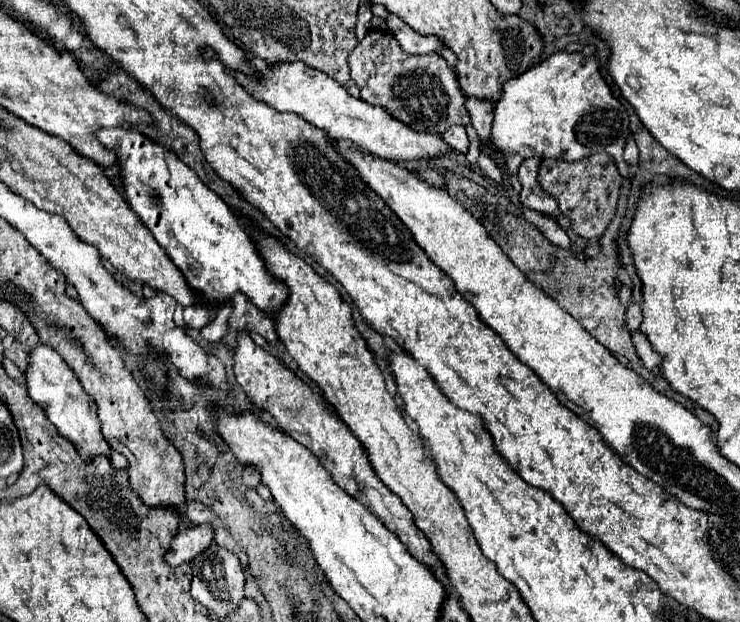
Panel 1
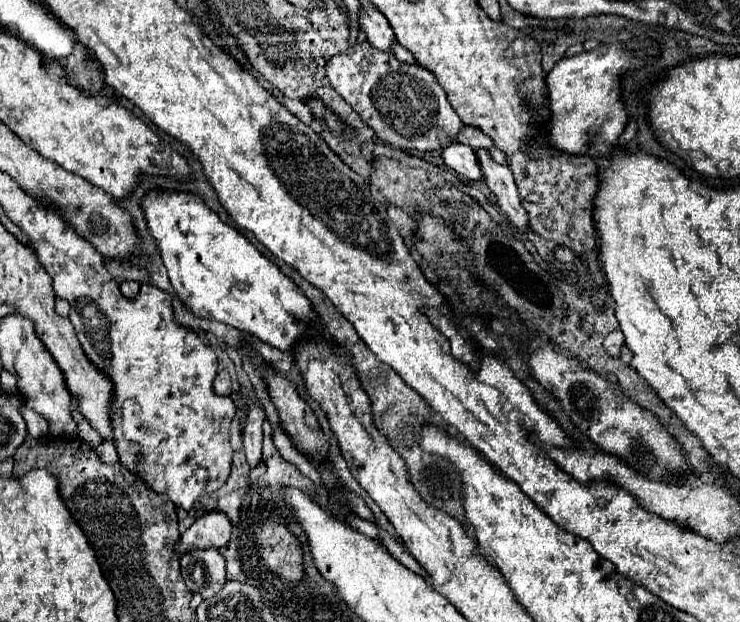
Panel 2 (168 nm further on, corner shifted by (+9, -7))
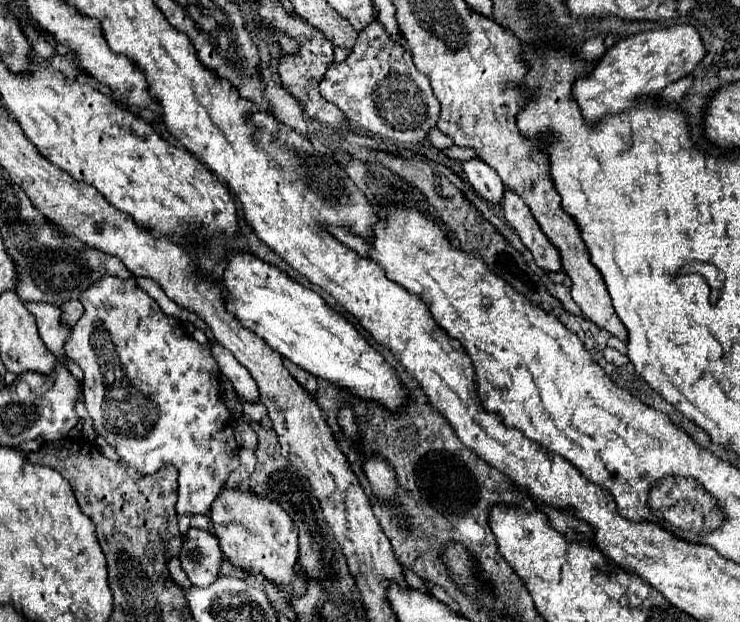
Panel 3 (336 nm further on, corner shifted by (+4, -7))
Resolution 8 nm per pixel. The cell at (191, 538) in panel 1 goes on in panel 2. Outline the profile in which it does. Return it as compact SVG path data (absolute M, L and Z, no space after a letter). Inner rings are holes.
M207 512L199 516L193 526L181 534L173 554L183 556L193 548L225 548L231 532L231 522L223 512Z

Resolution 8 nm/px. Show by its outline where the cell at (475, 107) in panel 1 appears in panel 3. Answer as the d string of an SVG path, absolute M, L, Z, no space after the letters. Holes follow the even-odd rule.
M506 190L506 198L504 198L504 218L506 222L516 230L516 234L520 236L520 240L524 242L524 246L532 252L534 262L548 272L560 272L560 254L558 250L550 244L550 240L544 236L544 232L540 230L538 222L534 220L532 212L526 208L524 200L518 198L512 190Z

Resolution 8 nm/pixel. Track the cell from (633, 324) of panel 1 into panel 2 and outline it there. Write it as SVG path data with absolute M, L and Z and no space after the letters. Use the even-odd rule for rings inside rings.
M613 330L607 338L605 338L605 342L603 342L603 348L611 354L611 356L619 356L619 352L621 352L621 348L623 348L623 344L625 344L625 340L623 340L625 336L621 336L621 332L619 330Z

